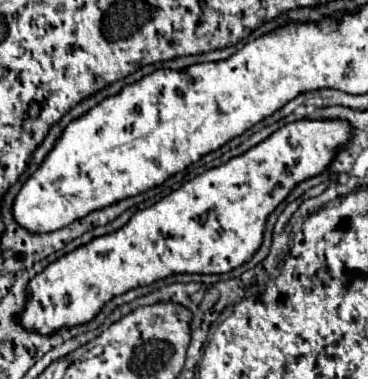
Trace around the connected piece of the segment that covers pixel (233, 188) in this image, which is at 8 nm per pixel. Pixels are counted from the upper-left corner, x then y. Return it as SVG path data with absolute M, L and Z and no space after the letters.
M300 119L286 123L246 153L194 177L152 207L136 211L122 229L96 237L52 261L42 273L28 281L26 305L16 315L16 323L28 333L52 335L66 327L78 327L92 321L110 299L134 287L152 285L154 281L176 273L228 273L240 267L260 249L266 217L298 183L320 175L332 165L336 153L352 139L352 129L348 119Z

